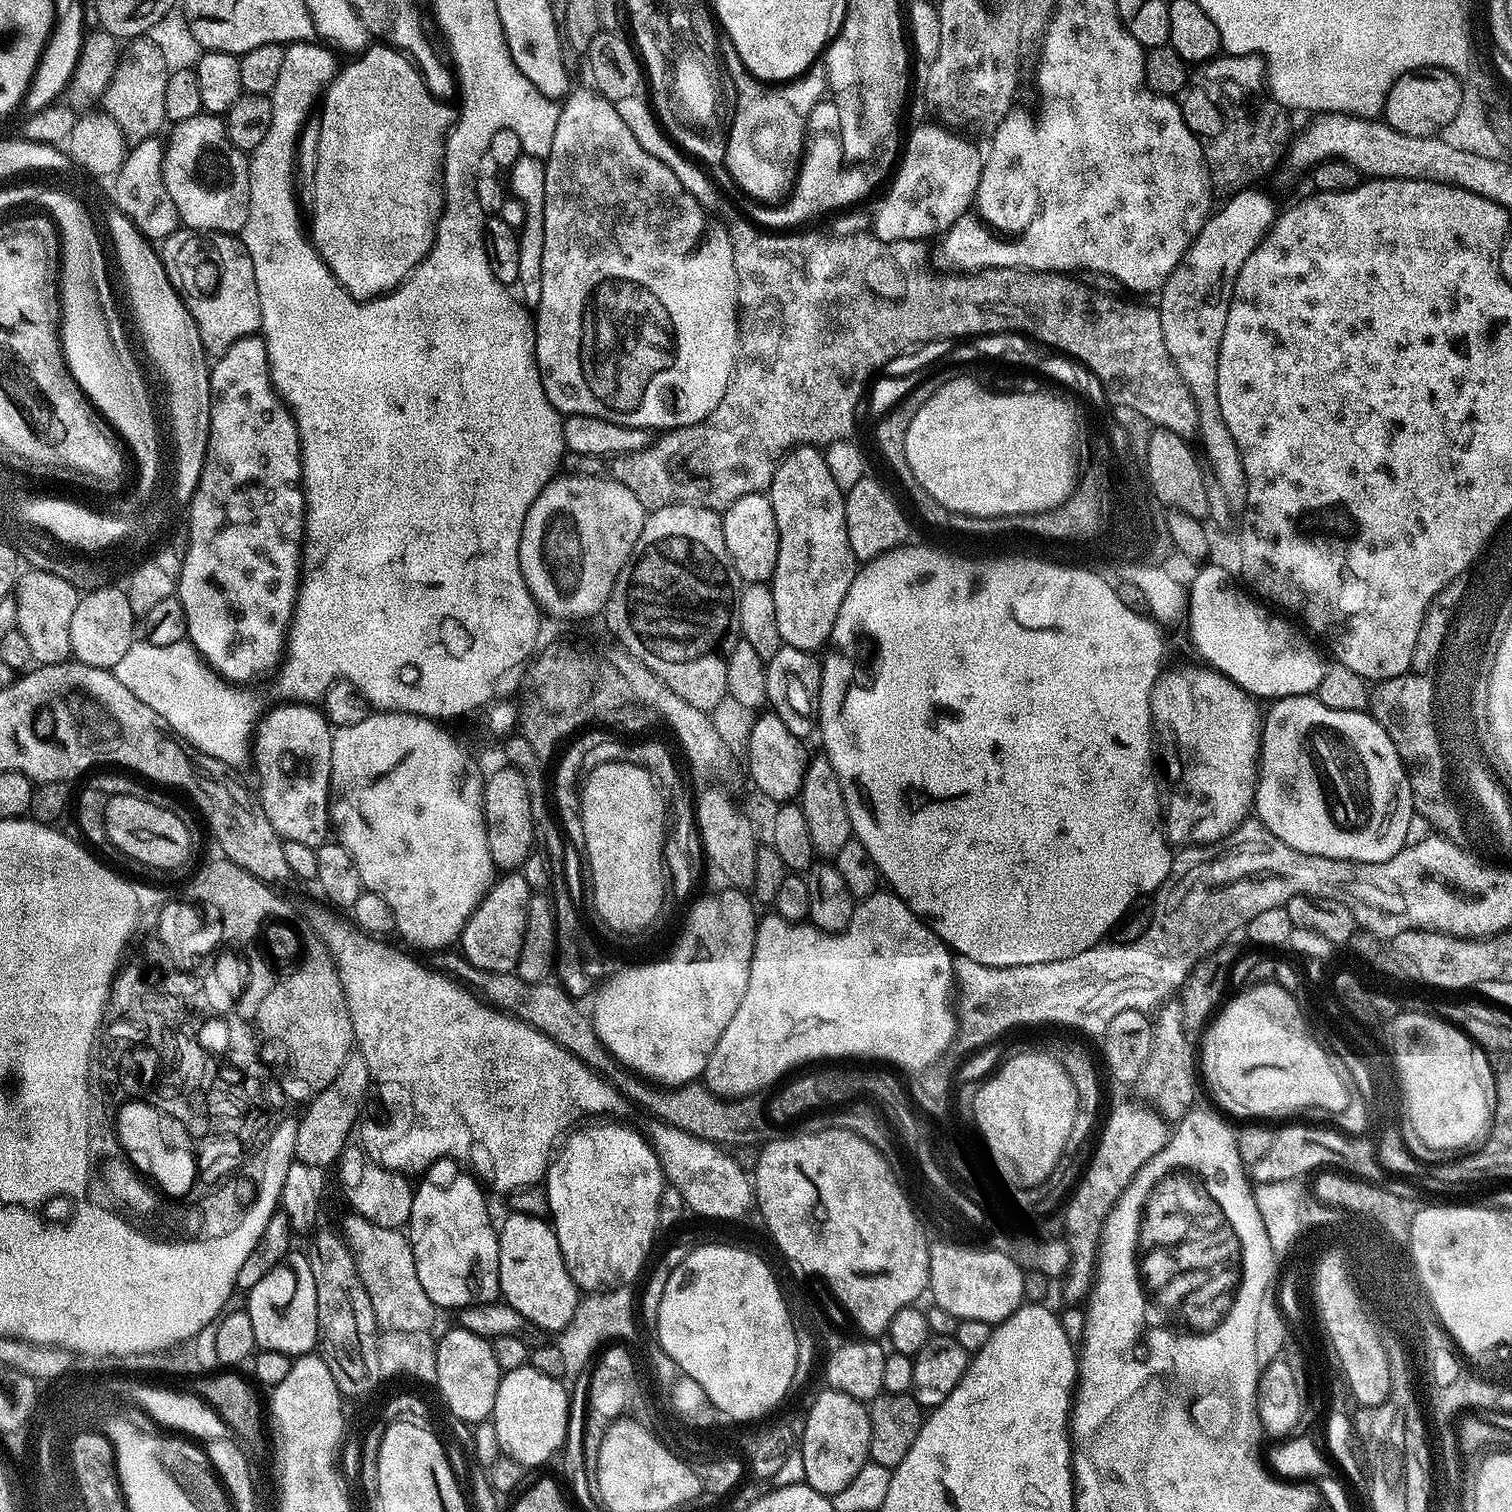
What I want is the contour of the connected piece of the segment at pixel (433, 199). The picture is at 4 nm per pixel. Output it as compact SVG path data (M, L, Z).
M369 46L359 53L348 65L337 71L328 88L322 94L318 111L324 119L324 132L320 132L320 172L316 172L316 228L310 239L320 259L334 274L337 284L344 287L354 300L361 302L375 300L404 283L412 275L426 254L432 251L440 214L446 203L446 137L454 123L454 112L447 108L443 99L432 95L426 82L420 77L420 70L405 53L391 46Z

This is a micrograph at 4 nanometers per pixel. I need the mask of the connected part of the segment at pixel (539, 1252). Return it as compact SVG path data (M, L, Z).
M513 1212L498 1228L500 1237L500 1296L529 1325L559 1334L572 1321L582 1296L566 1270L556 1232L547 1219Z

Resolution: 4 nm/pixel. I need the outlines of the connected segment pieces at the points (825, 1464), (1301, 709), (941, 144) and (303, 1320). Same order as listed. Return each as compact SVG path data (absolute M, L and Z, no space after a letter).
M823 1390L816 1396L816 1401L808 1408L808 1417L804 1420L804 1441L798 1444L805 1464L805 1481L826 1497L834 1497L838 1490L854 1479L854 1474L869 1463L868 1447L870 1446L870 1418L867 1407L861 1401L850 1398L850 1394L842 1394L835 1390Z
M1315 695L1286 696L1275 701L1276 704L1262 720L1262 731L1260 733L1260 755L1258 757L1258 775L1256 777L1256 799L1254 801L1254 812L1261 824L1274 834L1286 846L1298 850L1302 854L1318 854L1322 858L1338 858L1339 860L1353 860L1369 864L1370 862L1386 862L1386 858L1394 858L1409 843L1408 831L1412 828L1414 816L1411 811L1392 812L1396 808L1396 795L1400 792L1400 784L1405 783L1406 769L1404 761L1401 760L1390 734L1382 730L1380 723L1376 721L1367 711L1351 712L1350 710L1330 710L1330 706L1322 706Z
M931 122L932 124L920 124L908 136L908 141L904 144L904 152L902 148L902 155L898 160L898 167L895 169L894 175L891 177L892 185L888 188L888 193L880 200L880 205L876 208L876 213L872 216L871 231L878 237L879 240L919 240L921 242L927 241L927 236L935 237L937 234L943 234L950 226L954 226L954 222L960 216L965 215L969 211L968 207L973 207L976 191L980 189L980 175L984 169L985 157L982 152L975 148L971 139L965 138L943 126L939 123Z
M289 1251L256 1286L246 1292L246 1311L254 1326L256 1347L278 1350L290 1357L307 1356L317 1347L318 1290L314 1290L314 1274L303 1251Z

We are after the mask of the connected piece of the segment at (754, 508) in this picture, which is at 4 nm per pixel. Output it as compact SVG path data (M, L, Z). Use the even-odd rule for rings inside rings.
M763 492L746 494L738 498L729 508L723 509L722 519L726 534L726 550L730 550L730 558L734 562L734 570L738 570L745 584L768 584L774 574L774 566L778 562L778 522L774 518L774 506L771 495Z

